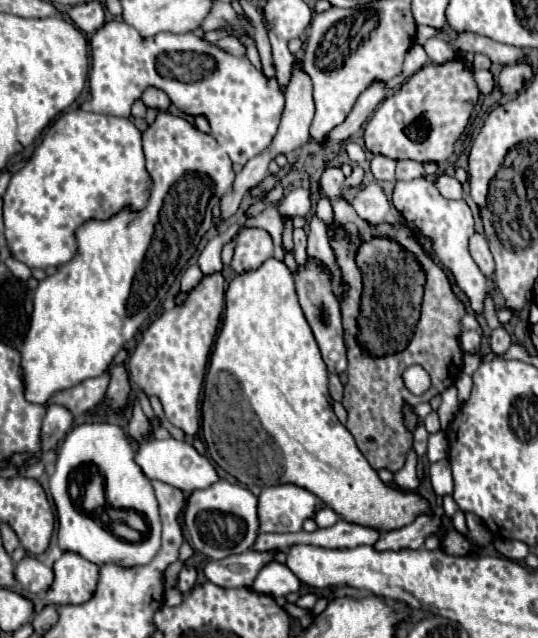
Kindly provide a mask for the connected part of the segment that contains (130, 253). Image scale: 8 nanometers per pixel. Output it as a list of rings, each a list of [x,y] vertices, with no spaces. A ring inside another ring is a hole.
[[[158,114],[154,124],[142,134],[142,142],[146,170],[154,180],[148,206],[142,212],[122,210],[106,222],[88,220],[82,224],[78,230],[76,258],[60,266],[54,276],[44,278],[36,288],[30,328],[20,348],[24,396],[32,404],[48,406],[48,400],[56,392],[72,388],[88,378],[102,376],[110,368],[118,350],[134,338],[142,322],[164,302],[176,274],[186,266],[202,236],[212,226],[212,208],[218,206],[220,196],[232,188],[234,170],[228,154],[210,134],[202,134],[186,118]],[[166,238],[168,248],[156,248],[160,246],[158,240],[166,242]]]

